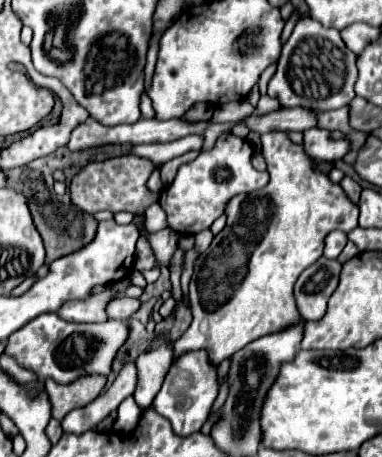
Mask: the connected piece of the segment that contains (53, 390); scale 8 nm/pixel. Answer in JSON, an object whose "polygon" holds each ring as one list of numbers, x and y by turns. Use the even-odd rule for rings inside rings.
{"polygon":[[90,374,86,378,76,378,74,382,62,386,54,380,46,380,46,392,52,402,52,418,62,420,70,410,90,404,106,384,106,376]]}

